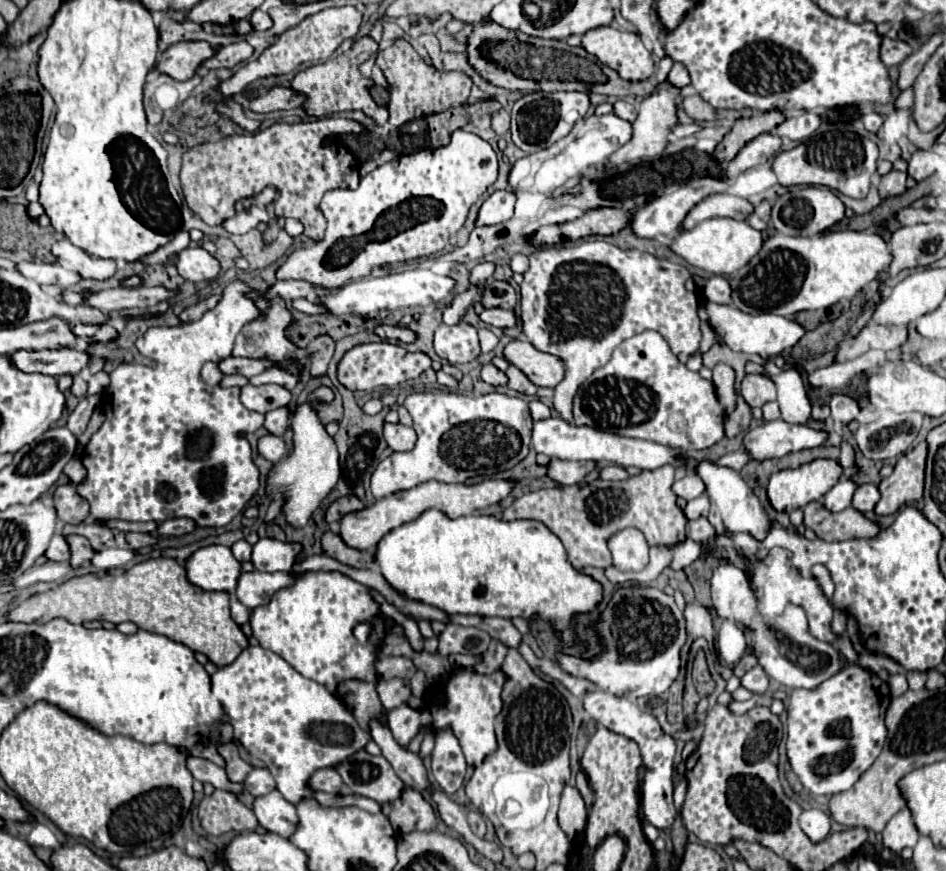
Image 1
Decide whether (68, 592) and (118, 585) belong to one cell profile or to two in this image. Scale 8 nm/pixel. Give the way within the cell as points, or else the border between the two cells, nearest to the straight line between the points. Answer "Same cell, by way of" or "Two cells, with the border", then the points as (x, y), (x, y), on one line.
Same cell, by way of (82, 588)

